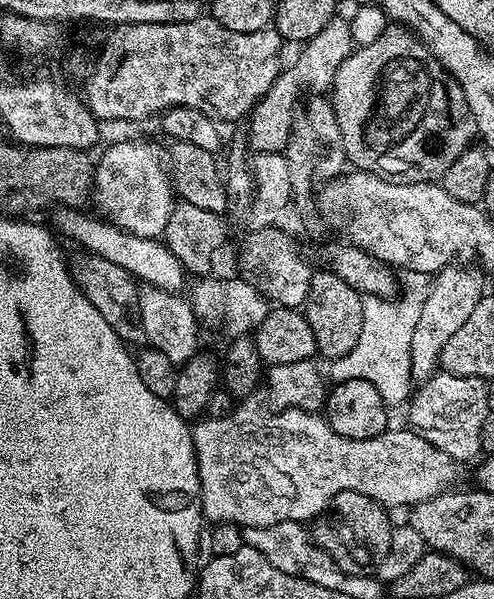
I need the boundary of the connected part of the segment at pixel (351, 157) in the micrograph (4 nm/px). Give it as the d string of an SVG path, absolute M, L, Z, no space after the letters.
M399 25L388 26L382 33L382 37L378 37L378 41L374 41L374 45L356 47L352 54L348 55L338 65L338 71L334 73L334 81L330 88L330 102L334 109L334 117L338 121L338 129L342 133L342 145L344 146L347 162L355 170L369 171L371 175L388 179L392 183L431 183L440 181L443 174L446 173L446 169L449 169L450 165L457 161L459 155L469 148L478 135L476 122L470 113L470 105L466 105L466 97L462 94L458 81L454 81L452 74L426 50L423 43L408 28Z

